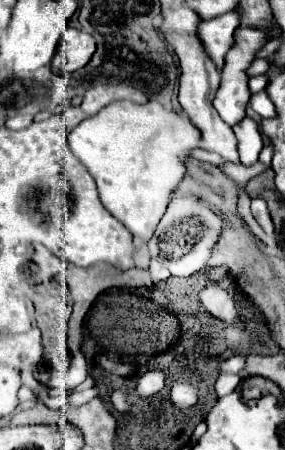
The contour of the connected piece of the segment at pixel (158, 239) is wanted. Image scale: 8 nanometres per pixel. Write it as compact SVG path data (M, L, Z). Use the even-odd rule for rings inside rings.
M195 196L177 198L169 204L165 216L161 218L149 242L151 258L159 260L173 276L191 276L193 272L205 268L207 258L217 246L221 226L223 226L223 220L217 214L213 214L205 204L201 204L199 198Z

